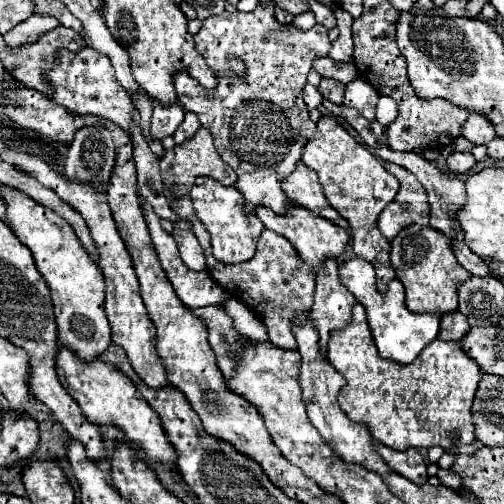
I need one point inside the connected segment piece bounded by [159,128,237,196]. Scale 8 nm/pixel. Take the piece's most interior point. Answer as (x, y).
(180, 166)

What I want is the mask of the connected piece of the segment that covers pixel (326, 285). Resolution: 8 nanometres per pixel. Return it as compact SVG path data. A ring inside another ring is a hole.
M327 260L327 264L317 272L315 302L311 308L311 318L319 330L319 346L323 354L327 352L331 332L349 324L353 306L355 298L351 298L351 292L339 282L337 260Z

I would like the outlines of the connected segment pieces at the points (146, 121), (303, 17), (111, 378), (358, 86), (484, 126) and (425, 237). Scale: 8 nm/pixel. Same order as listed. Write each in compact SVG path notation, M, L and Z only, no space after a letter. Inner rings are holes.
M141 93L136 94L134 104L136 108L140 110L140 127L142 129L143 135L150 140L156 140L150 134L150 118L152 115L152 102L150 98L147 95Z
M309 10L309 12L303 12L303 14L299 14L299 16L293 18L293 24L295 24L295 28L299 28L299 30L309 30L309 28L315 26L315 16L313 16L311 10Z
M59 346L55 364L61 382L65 384L67 392L77 400L89 422L97 426L115 424L135 446L143 448L151 460L161 460L161 462L177 460L177 452L169 444L157 412L149 408L147 400L143 400L143 396L137 392L133 382L127 376L123 376L123 372L119 372L113 364L107 364L99 358L91 362L83 362L67 346Z
M353 80L351 84L345 86L343 104L349 108L355 108L367 120L375 120L377 100L379 100L379 94L365 80Z
M471 114L467 122L463 124L463 138L467 138L473 146L489 144L495 138L495 128L489 124L489 120L481 114Z
M409 226L391 240L391 266L405 286L405 304L411 312L447 314L457 310L457 288L471 274L455 260L451 242L431 226Z

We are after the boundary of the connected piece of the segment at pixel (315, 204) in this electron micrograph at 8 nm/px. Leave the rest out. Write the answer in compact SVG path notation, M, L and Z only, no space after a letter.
M303 162L283 180L283 192L287 194L289 200L297 202L299 206L313 210L315 214L331 220L333 224L345 230L349 228L349 222L335 208L331 208L331 204L323 196L321 184L317 180L317 172L307 168Z

